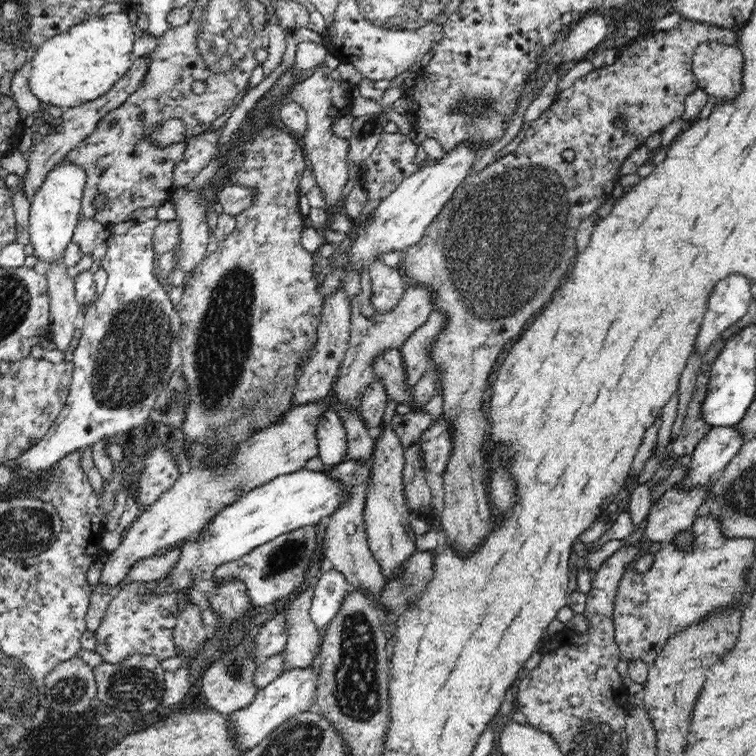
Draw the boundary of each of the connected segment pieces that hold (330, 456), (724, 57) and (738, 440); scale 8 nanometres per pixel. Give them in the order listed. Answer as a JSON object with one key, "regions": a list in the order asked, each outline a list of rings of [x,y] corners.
{"regions":[[[[335,407],[324,413],[316,428],[316,441],[318,441],[318,456],[327,467],[341,464],[345,460],[346,442],[348,433]]],[[[699,44],[691,69],[698,79],[698,88],[713,100],[732,100],[742,92],[743,52],[738,44]]],[[[738,426],[710,428],[708,435],[691,452],[690,472],[679,482],[681,490],[686,492],[694,486],[713,482],[745,442]]]]}

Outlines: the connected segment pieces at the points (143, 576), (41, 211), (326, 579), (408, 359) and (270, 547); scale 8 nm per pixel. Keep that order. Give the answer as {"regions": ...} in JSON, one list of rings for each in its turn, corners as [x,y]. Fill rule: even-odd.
{"regions":[[[[177,546],[168,549],[166,554],[160,556],[154,554],[150,558],[137,560],[126,573],[126,576],[117,584],[106,585],[106,583],[98,583],[93,587],[94,592],[102,594],[114,594],[115,591],[123,586],[132,584],[132,582],[156,582],[158,579],[164,578],[169,570],[176,564],[177,558],[180,557],[180,548]]],[[[66,159],[56,163],[42,186],[34,194],[30,206],[29,233],[37,260],[46,263],[62,260],[64,250],[72,242],[76,223],[80,220],[81,200],[86,186],[86,171]]],[[[326,566],[314,586],[314,598],[309,615],[318,629],[323,630],[338,612],[342,599],[352,586],[341,572],[332,566]]],[[[433,310],[427,321],[399,346],[401,359],[405,366],[405,386],[407,388],[413,388],[431,367],[429,346],[444,325],[445,316]]],[[[314,525],[292,530],[292,532],[274,538],[271,542],[258,546],[242,558],[236,558],[232,562],[218,566],[214,570],[212,580],[214,584],[219,585],[224,579],[240,579],[246,585],[250,605],[254,608],[286,600],[296,588],[300,590],[306,572],[310,570],[314,558],[317,557],[315,554],[316,540],[317,533]]]]}

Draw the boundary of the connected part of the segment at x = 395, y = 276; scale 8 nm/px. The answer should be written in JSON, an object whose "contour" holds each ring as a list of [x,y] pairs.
{"contour":[[[382,259],[368,267],[371,282],[370,304],[376,313],[385,313],[394,308],[403,297],[407,281],[399,268],[384,265]]]}

